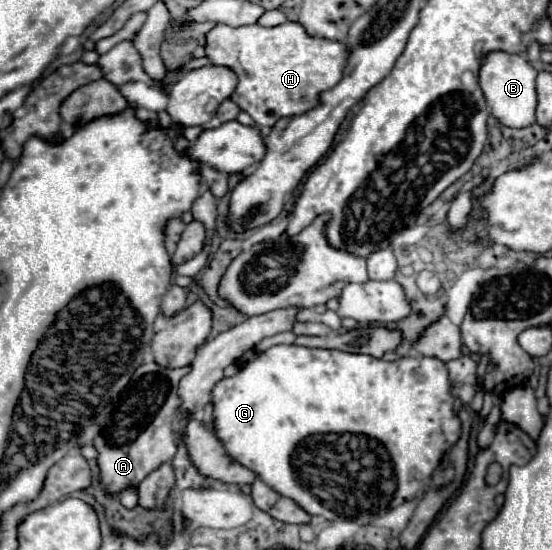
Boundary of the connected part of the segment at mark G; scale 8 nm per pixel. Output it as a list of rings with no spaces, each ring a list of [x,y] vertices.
[[[274,345],[256,355],[256,359],[248,361],[236,375],[218,381],[218,385],[214,385],[212,389],[212,405],[214,433],[218,441],[222,441],[224,451],[232,461],[238,461],[242,467],[254,471],[258,477],[262,477],[262,481],[266,481],[266,485],[270,485],[270,489],[274,489],[282,497],[290,497],[296,505],[302,505],[306,513],[320,515],[328,521],[352,521],[358,525],[368,525],[382,517],[386,511],[402,505],[404,501],[410,501],[418,493],[422,481],[434,473],[436,465],[442,459],[442,453],[450,449],[450,445],[454,445],[460,435],[460,419],[452,411],[454,397],[450,395],[446,365],[432,357],[406,357],[388,363],[370,355],[354,355],[330,349],[308,349],[300,345]]]

